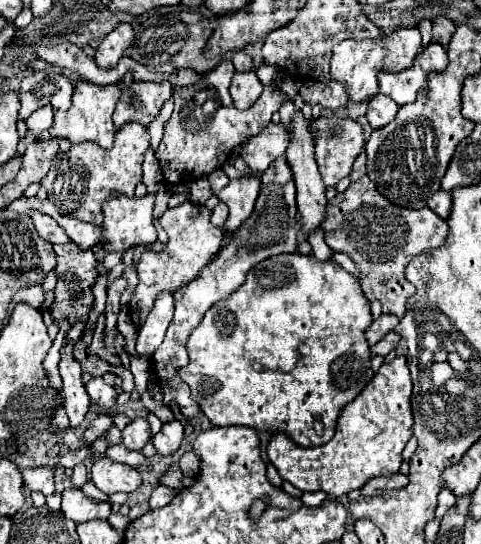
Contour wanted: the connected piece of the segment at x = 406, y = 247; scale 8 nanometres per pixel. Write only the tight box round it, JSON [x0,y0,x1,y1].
[322,176,448,316]

